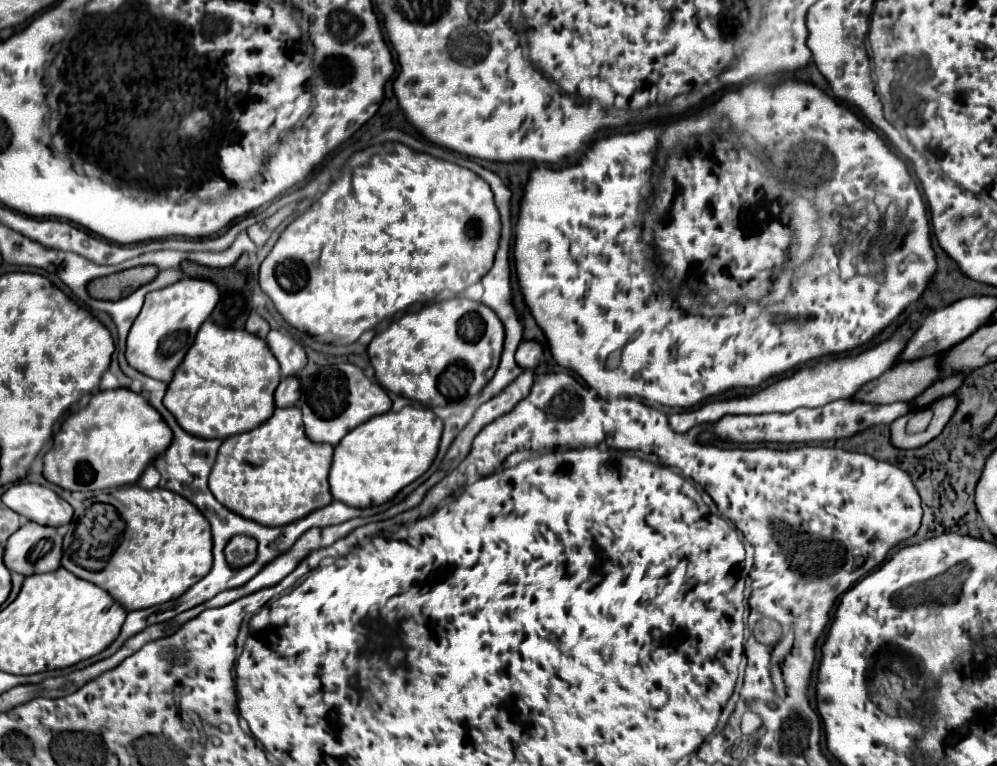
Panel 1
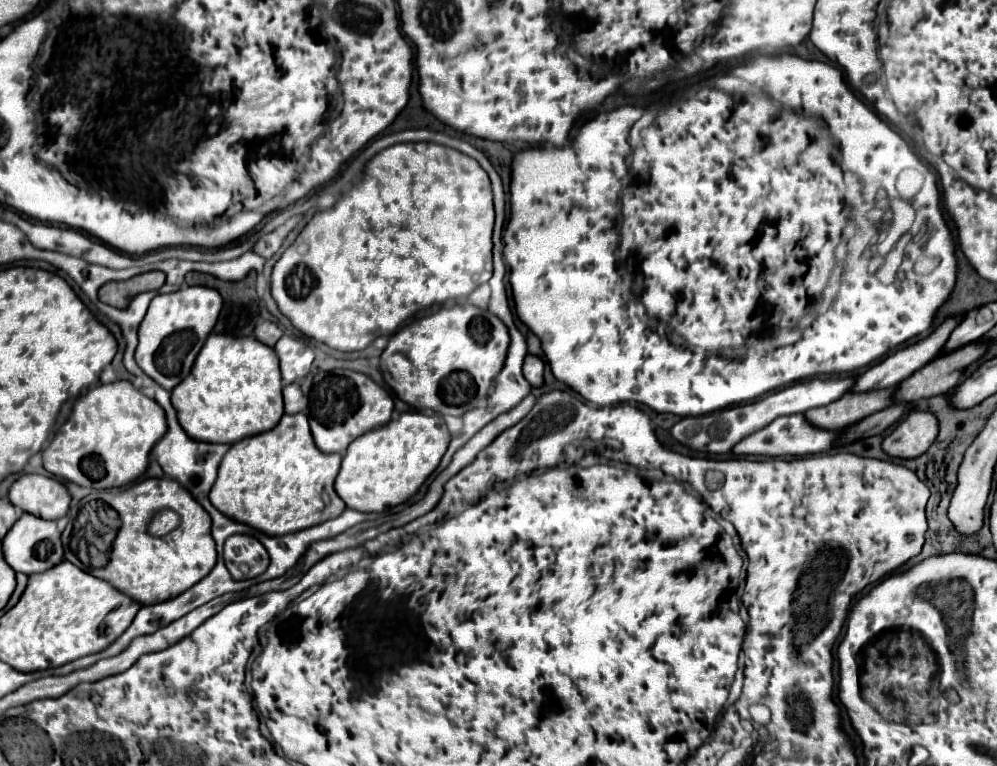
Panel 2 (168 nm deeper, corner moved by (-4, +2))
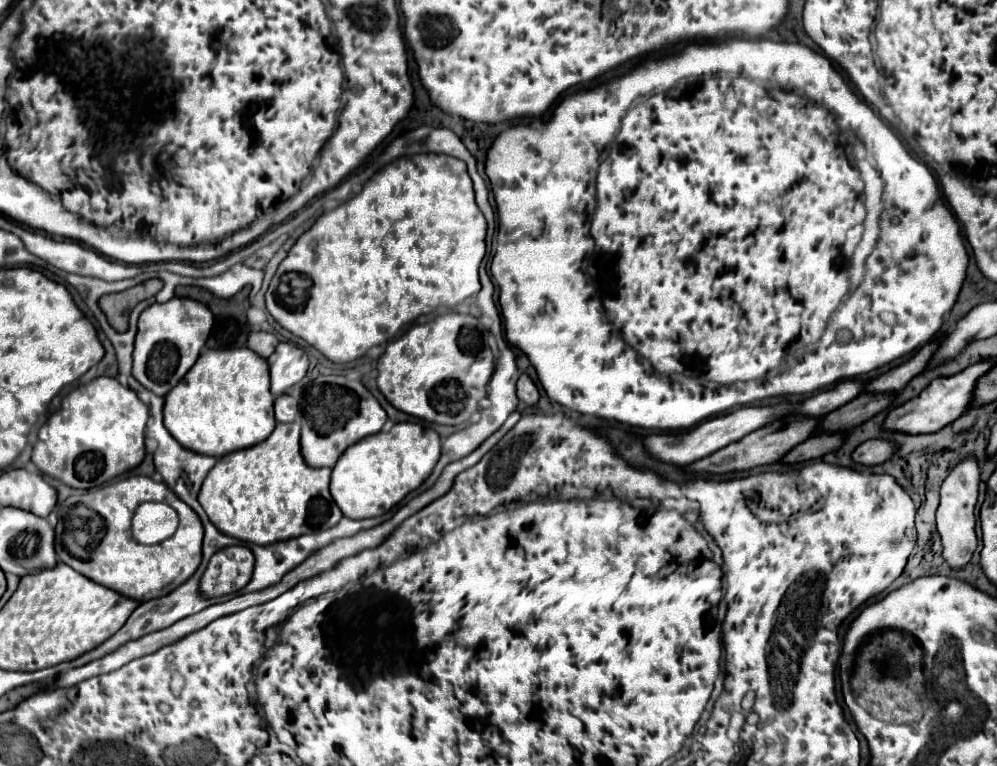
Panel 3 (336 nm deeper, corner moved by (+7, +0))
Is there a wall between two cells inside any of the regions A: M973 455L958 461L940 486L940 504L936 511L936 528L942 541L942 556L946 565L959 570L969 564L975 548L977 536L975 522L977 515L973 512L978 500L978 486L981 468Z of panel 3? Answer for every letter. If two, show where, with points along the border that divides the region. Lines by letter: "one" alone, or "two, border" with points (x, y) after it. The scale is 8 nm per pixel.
A: one

